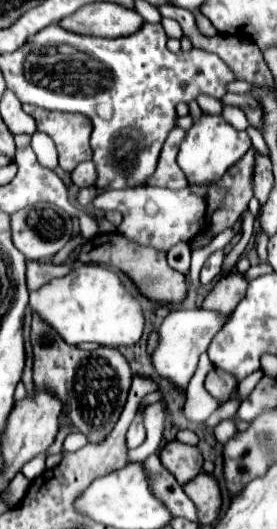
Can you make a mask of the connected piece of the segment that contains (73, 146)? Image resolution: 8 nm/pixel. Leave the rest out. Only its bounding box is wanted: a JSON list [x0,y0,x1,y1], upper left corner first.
[22,104,92,172]

